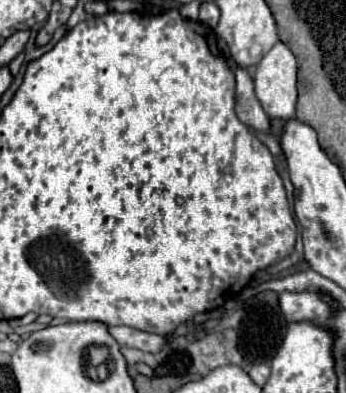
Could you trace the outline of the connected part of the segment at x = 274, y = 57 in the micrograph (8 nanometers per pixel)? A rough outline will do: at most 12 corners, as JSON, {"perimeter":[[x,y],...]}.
{"perimeter":[[281,40],[257,64],[269,116],[295,116],[297,60]]}

